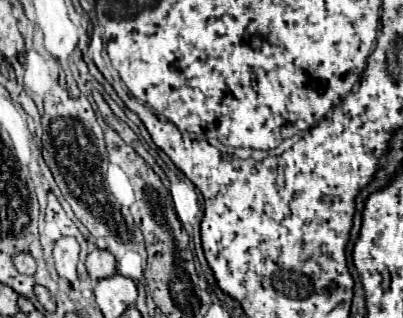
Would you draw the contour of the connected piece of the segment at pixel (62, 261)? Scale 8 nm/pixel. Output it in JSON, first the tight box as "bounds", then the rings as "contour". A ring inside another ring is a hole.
{"bounds":[54,237,80,283],"contour":[[[60,237],[54,243],[56,271],[60,277],[66,277],[70,283],[78,283],[78,277],[76,277],[78,253],[80,253],[80,245],[74,237]]]}

